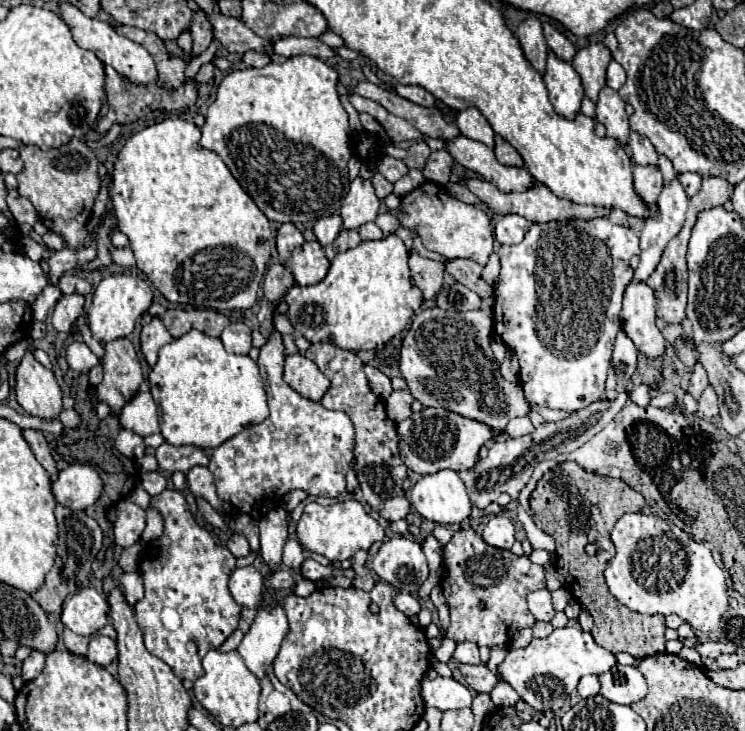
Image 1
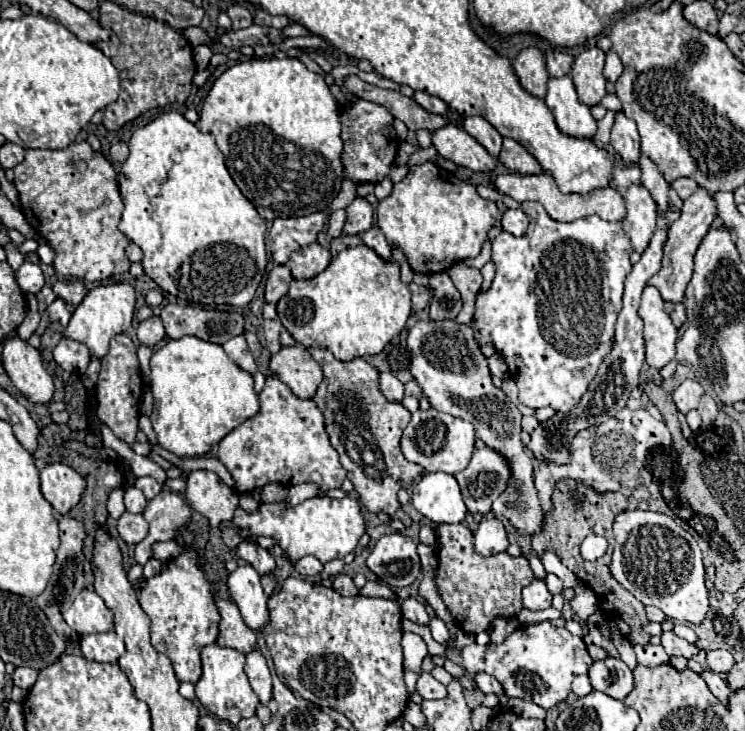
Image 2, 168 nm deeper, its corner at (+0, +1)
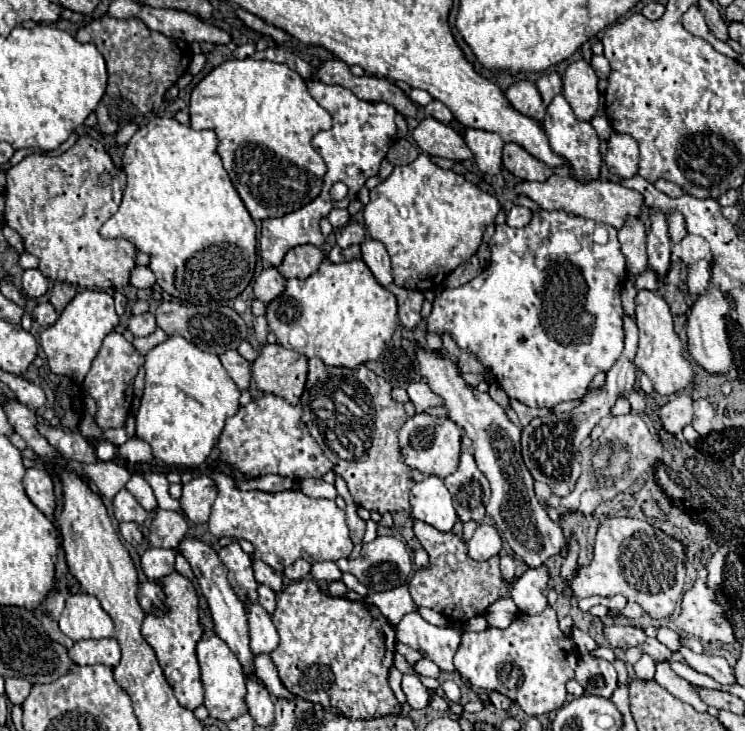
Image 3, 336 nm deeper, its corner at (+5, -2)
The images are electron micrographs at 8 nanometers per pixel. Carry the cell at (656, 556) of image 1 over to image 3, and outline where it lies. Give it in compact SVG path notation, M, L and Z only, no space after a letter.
M608 517L602 521L602 525L598 529L592 563L588 567L578 570L578 575L570 587L572 587L572 593L579 598L592 597L592 595L614 597L614 595L622 593L628 601L638 603L652 619L656 619L656 621L668 619L676 611L678 603L682 601L684 587L686 587L686 545L680 539L654 527L646 519Z

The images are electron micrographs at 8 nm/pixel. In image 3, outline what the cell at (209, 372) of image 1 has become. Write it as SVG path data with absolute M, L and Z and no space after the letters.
M168 337L146 353L146 387L136 415L136 437L146 441L154 457L168 465L198 467L216 445L224 421L240 409L240 389L222 367L218 355L204 353L184 337Z

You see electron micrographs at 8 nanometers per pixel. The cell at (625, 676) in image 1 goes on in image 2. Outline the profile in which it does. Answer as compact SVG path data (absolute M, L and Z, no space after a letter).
M607 658L593 662L589 668L591 686L615 700L623 700L633 690L633 672L623 660Z

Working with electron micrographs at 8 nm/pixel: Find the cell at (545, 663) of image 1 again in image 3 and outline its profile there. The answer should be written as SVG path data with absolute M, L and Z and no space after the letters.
M546 607L534 617L518 613L508 629L488 627L482 633L466 631L454 655L454 665L472 687L510 697L526 715L546 715L564 705L568 695L566 683L574 679L578 667L578 651L572 639L560 631L556 611Z

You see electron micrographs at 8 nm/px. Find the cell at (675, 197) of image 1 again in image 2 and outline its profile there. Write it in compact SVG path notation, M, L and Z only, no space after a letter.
M675 210L659 214L655 236L651 238L651 242L649 242L647 250L643 252L641 260L633 266L631 274L627 276L627 280L625 280L625 294L623 294L623 310L619 312L617 326L615 326L615 346L613 346L611 354L603 360L603 364L599 366L595 378L591 380L591 386L587 388L587 394L583 394L581 402L573 410L569 410L567 414L557 412L553 418L541 422L533 430L527 448L533 452L533 456L537 460L547 460L547 462L553 462L553 464L569 464L571 462L571 452L569 450L571 450L571 442L573 442L575 434L581 432L581 430L593 428L597 424L603 424L609 418L613 418L625 406L631 390L639 386L639 374L641 374L641 368L643 368L643 362L645 362L643 320L637 314L639 302L641 302L641 292L647 286L647 280L661 270L663 242L667 240L667 228L677 218L679 218L679 212L675 212Z

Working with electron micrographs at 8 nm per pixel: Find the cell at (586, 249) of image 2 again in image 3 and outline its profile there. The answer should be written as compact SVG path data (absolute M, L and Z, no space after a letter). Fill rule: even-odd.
M536 211L532 215L532 221L526 227L520 229L512 229L506 223L498 225L488 247L492 253L490 265L478 275L474 277L470 283L458 287L458 289L444 289L436 299L434 299L434 309L428 317L428 331L436 331L436 333L444 333L448 331L454 341L458 343L460 349L468 349L470 353L474 353L484 367L496 377L498 385L508 393L508 397L518 399L520 403L528 405L528 407L546 407L550 409L552 405L560 403L560 401L576 401L582 397L582 393L586 393L590 381L594 379L596 373L610 369L610 365L614 365L614 361L620 357L622 347L624 347L624 333L622 333L622 287L626 281L626 257L620 251L618 239L616 239L616 229L612 225L598 225L590 219L582 219L576 215L568 215L564 211ZM596 227L604 227L608 231L608 241L606 243L596 243L592 239L594 229Z

